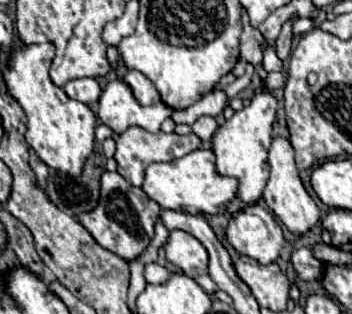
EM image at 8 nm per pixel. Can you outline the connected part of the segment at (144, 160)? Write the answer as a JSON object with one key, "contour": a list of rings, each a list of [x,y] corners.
{"contour":[[[129,127],[125,133],[121,133],[117,137],[117,151],[115,151],[115,161],[117,161],[117,173],[127,179],[131,185],[135,187],[141,187],[143,183],[143,171],[149,163],[167,163],[167,161],[175,161],[175,159],[181,159],[185,157],[187,153],[195,151],[201,147],[201,141],[199,137],[195,137],[193,133],[191,135],[185,135],[185,137],[179,137],[175,133],[149,133],[141,127]]]}

